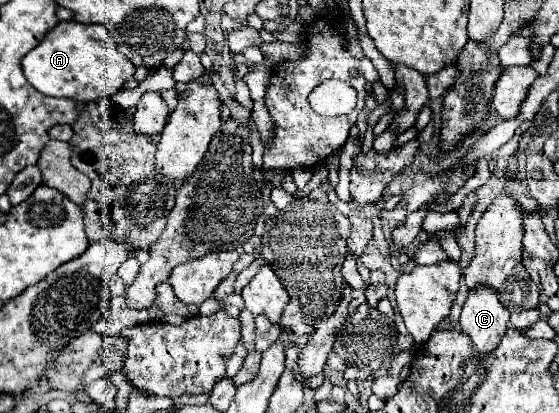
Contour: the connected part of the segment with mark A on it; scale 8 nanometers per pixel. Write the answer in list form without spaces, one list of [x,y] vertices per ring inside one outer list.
[[[71,20],[59,22],[47,32],[47,38],[27,52],[23,58],[23,72],[29,84],[45,96],[91,102],[121,90],[123,84],[133,78],[135,64],[117,52],[117,44],[103,24],[79,24]]]

